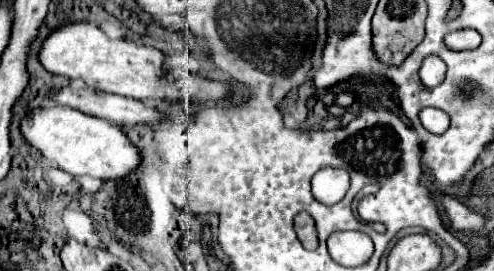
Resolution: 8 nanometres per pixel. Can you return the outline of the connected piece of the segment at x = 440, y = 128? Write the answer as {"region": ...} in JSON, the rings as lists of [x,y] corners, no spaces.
{"region":[[[424,108],[420,112],[420,122],[426,130],[430,130],[432,134],[442,134],[446,132],[450,120],[448,120],[448,114],[442,112],[442,110],[434,110],[434,108]]]}

